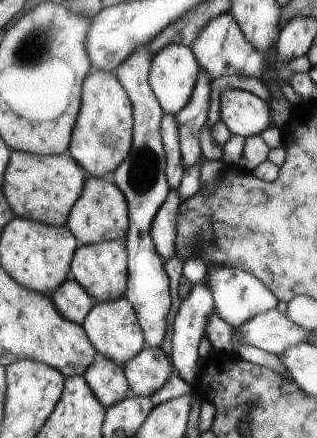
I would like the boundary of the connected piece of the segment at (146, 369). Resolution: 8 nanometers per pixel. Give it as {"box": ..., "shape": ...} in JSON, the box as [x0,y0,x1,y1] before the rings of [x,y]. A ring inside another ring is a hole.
{"box":[121,347,177,398],"shape":[[[161,347],[143,348],[121,367],[129,384],[129,393],[138,397],[150,398],[169,380],[171,374],[177,374]]]}

